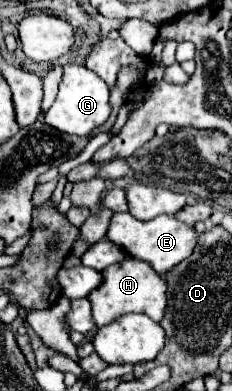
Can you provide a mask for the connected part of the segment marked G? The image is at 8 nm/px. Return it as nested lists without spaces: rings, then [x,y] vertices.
[[[67,64],[63,82],[59,86],[57,100],[53,106],[43,114],[45,122],[61,132],[67,134],[77,134],[77,136],[87,136],[95,128],[103,126],[111,114],[111,104],[109,104],[109,86],[89,68],[77,66],[77,64]]]

